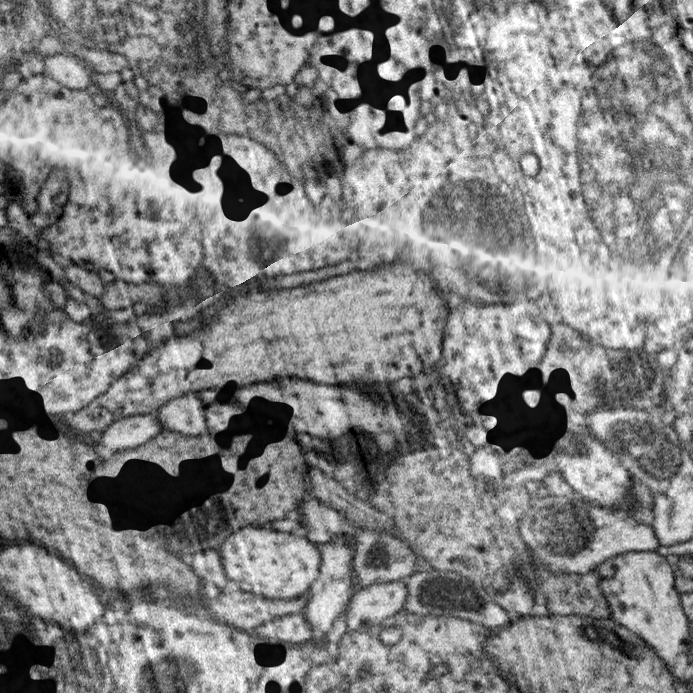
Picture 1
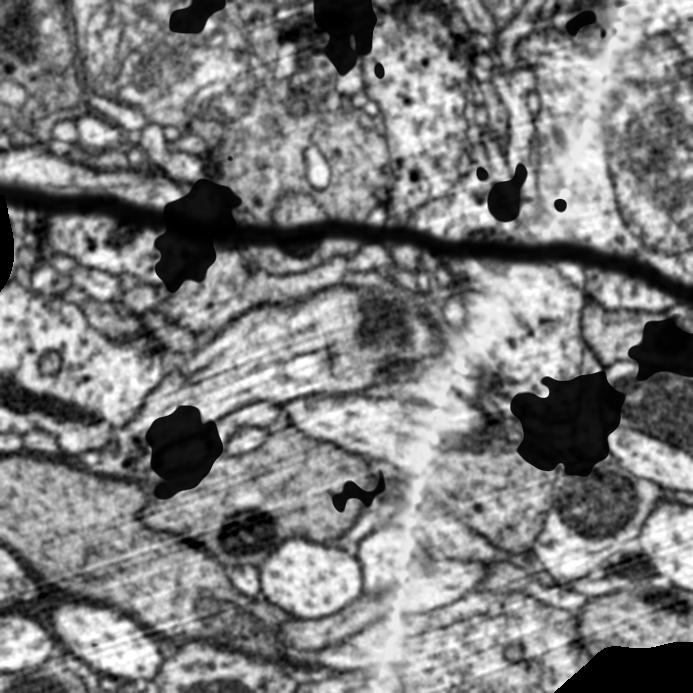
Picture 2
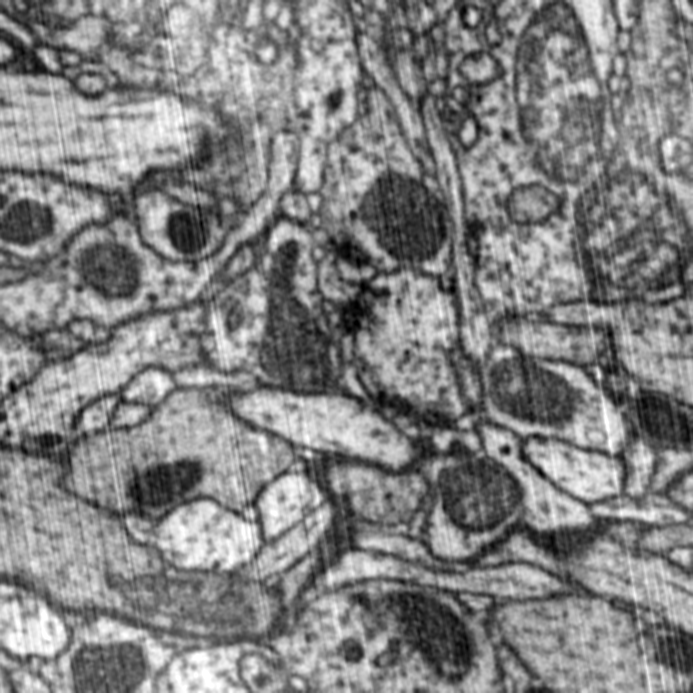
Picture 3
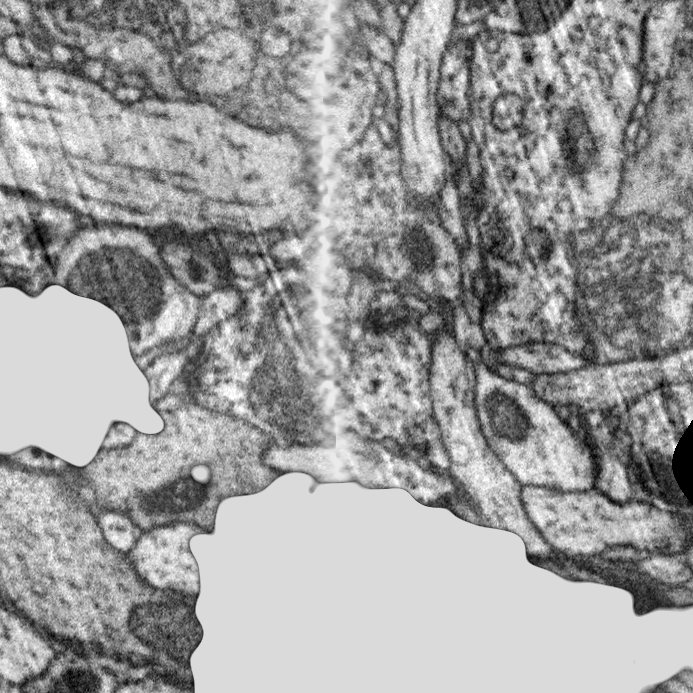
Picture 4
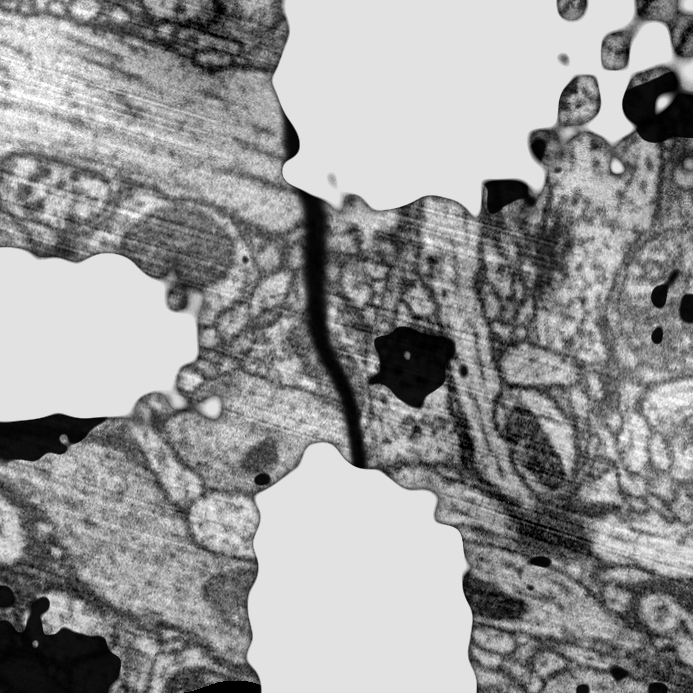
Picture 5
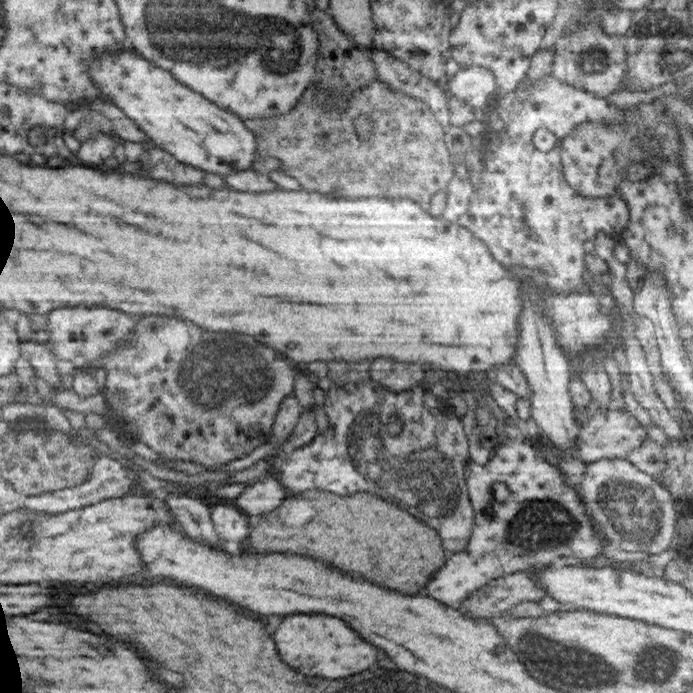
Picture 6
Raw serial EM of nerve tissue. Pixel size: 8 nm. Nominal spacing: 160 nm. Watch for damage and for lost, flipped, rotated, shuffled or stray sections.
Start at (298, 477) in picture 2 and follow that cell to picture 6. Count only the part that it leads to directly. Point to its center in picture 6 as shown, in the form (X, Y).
(360, 534)

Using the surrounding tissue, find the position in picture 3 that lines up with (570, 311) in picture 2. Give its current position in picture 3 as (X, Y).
(455, 314)

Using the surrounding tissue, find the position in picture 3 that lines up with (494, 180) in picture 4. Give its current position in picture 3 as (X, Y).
(476, 143)

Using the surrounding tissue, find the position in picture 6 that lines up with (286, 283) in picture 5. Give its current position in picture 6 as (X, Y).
(328, 398)

